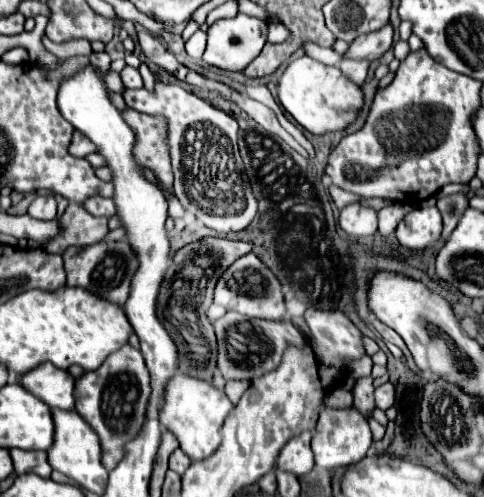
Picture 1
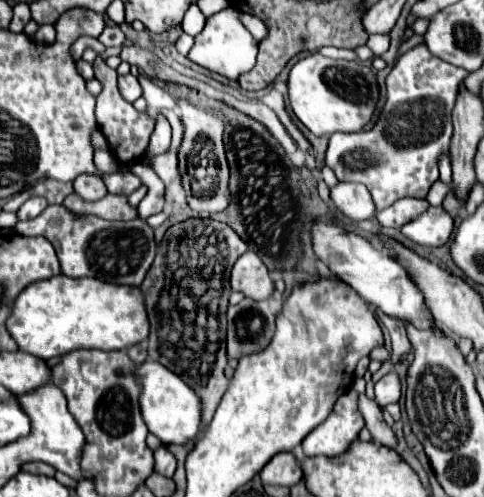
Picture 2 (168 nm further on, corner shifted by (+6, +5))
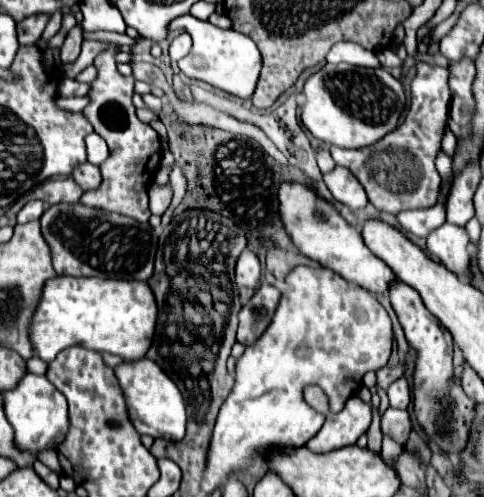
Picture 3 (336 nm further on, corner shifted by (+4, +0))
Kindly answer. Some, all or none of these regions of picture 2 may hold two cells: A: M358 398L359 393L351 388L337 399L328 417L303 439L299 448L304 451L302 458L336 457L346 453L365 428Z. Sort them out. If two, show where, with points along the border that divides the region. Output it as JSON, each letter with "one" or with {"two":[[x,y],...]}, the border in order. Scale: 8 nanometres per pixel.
{"A":"one"}

